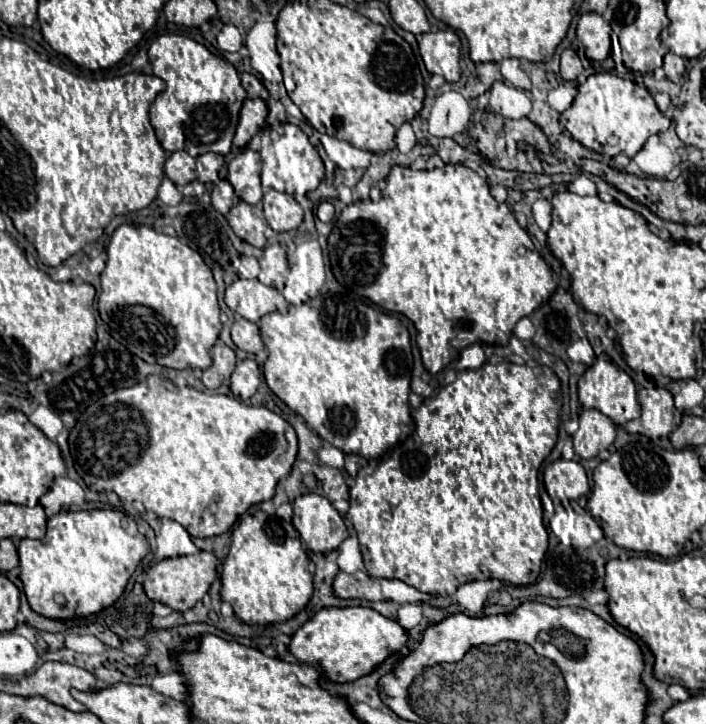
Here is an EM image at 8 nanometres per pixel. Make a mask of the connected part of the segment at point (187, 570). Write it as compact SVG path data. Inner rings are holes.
M199 551L197 555L187 555L187 557L163 559L145 573L143 589L149 599L159 601L173 611L187 611L187 609L193 609L209 593L211 583L217 577L215 565L217 565L215 555L207 551Z

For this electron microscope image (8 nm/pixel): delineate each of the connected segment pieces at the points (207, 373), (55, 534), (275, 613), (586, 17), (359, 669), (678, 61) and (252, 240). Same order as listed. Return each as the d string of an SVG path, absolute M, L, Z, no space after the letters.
M217 341L211 349L211 359L213 359L213 365L203 371L201 381L207 389L217 389L223 381L229 379L231 371L235 369L235 353L225 343Z
M117 509L93 511L61 511L47 521L47 535L39 541L21 539L19 543L19 579L33 611L47 619L69 621L75 617L89 617L111 607L125 591L129 577L139 561L149 553L147 539L139 533L137 523Z
M259 511L243 517L237 529L233 529L231 539L233 543L221 573L220 595L243 623L281 623L297 615L309 603L313 595L313 577L307 571L309 557L299 533L289 521Z
M583 13L577 23L577 39L585 47L585 55L593 61L607 59L611 51L611 27L597 13Z
M329 607L329 609L321 609L315 613L313 619L309 619L303 627L299 627L299 631L293 635L289 651L307 665L313 665L321 671L325 671L329 675L331 681L335 683L351 683L357 681L359 677L369 675L371 671L375 671L387 657L401 653L403 647L407 647L409 641L409 633L405 631L405 627L401 627L395 619L383 617L381 613L373 611L371 607Z
M665 53L663 69L665 69L665 75L667 75L673 83L681 83L681 81L683 81L683 73L685 73L685 61L683 61L679 55Z
M239 201L227 213L227 221L229 221L229 225L237 237L241 237L243 241L247 241L253 247L259 247L259 249L265 247L265 243L267 243L267 239L265 239L267 221L265 221L259 205L249 205L245 201Z

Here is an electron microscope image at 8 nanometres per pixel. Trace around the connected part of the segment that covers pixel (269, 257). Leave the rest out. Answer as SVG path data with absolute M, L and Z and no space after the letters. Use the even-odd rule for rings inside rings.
M281 243L269 245L263 249L263 255L259 259L261 265L261 273L259 273L259 281L265 285L271 285L275 289L281 289L289 271L287 265L287 247Z

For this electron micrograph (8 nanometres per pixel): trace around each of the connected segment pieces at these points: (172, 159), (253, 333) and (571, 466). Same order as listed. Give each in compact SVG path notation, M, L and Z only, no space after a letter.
M175 151L169 155L169 159L165 163L165 175L175 185L187 185L197 179L195 165L196 160L187 151Z
M237 317L233 327L231 327L231 339L233 343L247 351L247 353L259 353L263 351L263 341L261 341L261 335L259 335L259 327L243 317Z
M553 461L545 465L543 469L543 483L551 498L561 501L579 499L589 493L589 479L585 475L585 469L577 461Z

